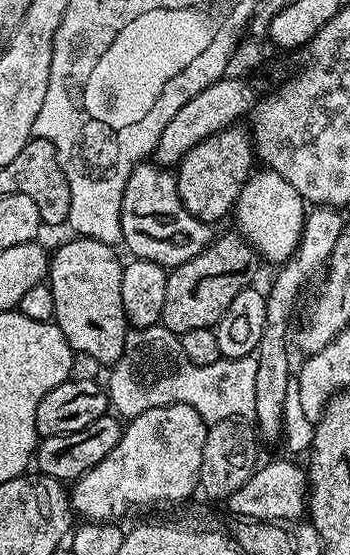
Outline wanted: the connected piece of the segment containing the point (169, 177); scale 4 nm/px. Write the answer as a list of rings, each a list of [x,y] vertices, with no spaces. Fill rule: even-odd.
[[[144,160],[127,175],[125,196],[121,196],[119,217],[122,245],[132,250],[135,258],[144,258],[174,268],[193,260],[213,240],[212,227],[185,208],[177,192],[175,174],[154,161]]]

